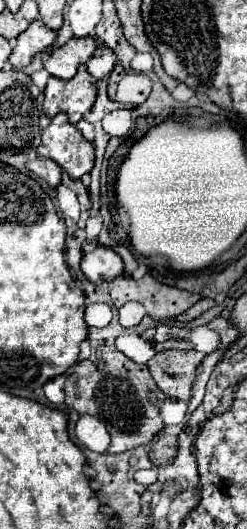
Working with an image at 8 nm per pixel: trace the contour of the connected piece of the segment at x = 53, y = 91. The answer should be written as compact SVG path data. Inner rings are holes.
M79 66L77 74L71 80L61 80L51 76L47 86L45 86L45 100L43 100L43 112L47 114L47 118L55 118L59 112L65 112L71 124L77 124L83 114L93 106L95 102L95 94L97 94L97 80L87 72L87 66Z

